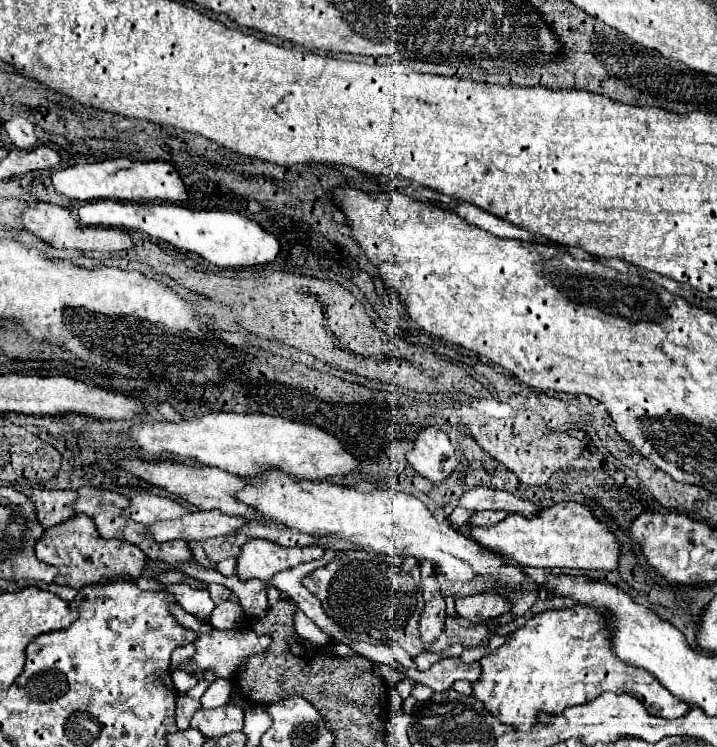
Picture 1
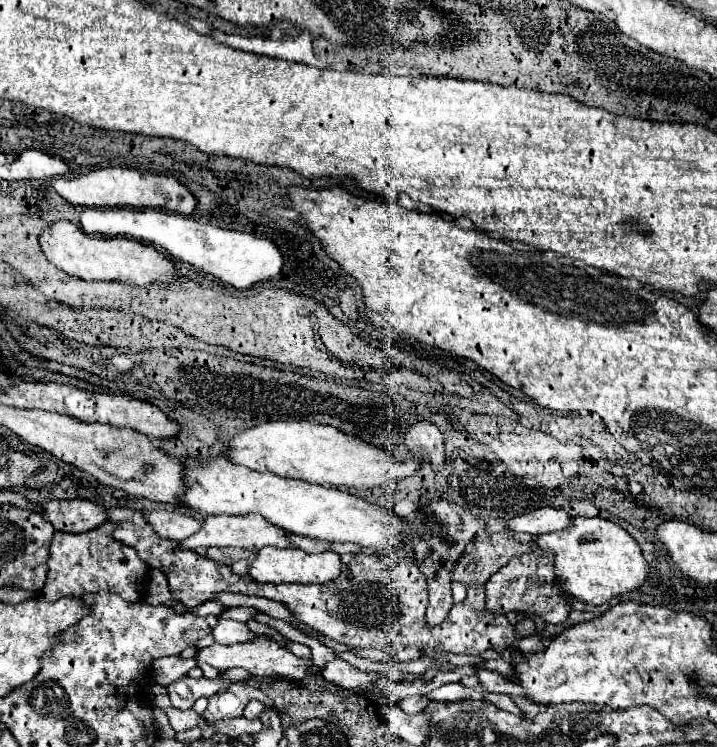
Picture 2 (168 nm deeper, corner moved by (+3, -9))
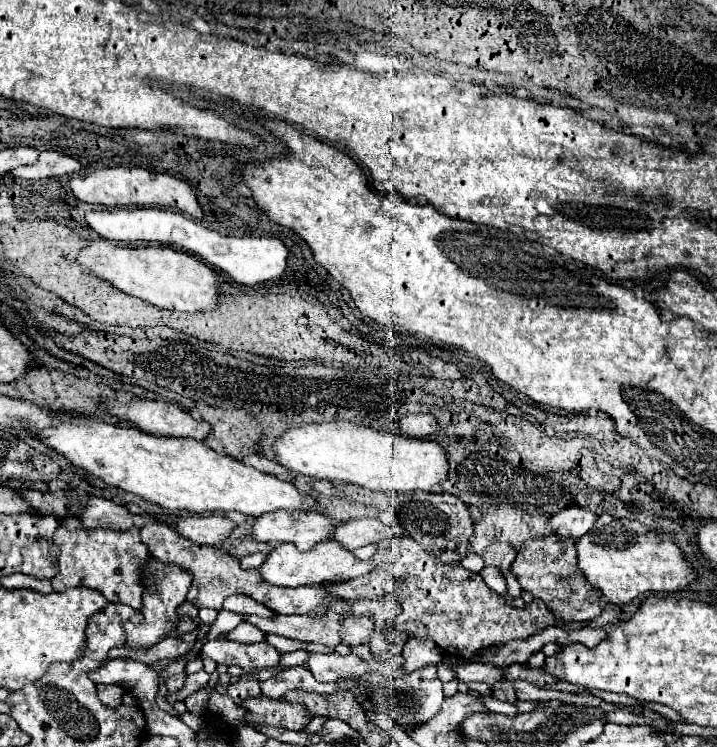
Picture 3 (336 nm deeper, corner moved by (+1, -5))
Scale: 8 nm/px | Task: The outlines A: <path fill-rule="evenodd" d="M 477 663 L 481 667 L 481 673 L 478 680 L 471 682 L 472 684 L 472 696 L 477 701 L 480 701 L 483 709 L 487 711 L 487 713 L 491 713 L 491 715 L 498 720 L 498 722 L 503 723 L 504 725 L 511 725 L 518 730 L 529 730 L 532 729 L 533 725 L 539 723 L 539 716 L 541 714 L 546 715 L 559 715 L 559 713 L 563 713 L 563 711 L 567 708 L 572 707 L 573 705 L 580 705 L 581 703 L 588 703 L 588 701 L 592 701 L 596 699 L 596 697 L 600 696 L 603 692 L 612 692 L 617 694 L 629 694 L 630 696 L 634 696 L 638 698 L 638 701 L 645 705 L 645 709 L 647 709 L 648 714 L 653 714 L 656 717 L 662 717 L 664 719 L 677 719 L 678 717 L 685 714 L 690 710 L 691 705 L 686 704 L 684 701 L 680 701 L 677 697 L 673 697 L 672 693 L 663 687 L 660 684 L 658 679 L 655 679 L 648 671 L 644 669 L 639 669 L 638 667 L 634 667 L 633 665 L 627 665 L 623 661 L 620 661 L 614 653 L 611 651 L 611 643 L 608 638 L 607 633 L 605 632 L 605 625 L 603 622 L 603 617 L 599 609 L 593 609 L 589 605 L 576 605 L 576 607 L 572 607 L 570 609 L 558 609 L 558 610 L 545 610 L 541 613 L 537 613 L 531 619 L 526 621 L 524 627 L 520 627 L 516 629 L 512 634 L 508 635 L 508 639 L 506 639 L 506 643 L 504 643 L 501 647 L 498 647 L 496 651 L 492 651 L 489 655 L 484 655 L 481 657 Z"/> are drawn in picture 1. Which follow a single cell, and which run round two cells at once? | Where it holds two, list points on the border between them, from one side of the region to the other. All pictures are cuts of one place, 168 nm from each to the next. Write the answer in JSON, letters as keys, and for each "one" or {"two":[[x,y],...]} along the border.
{"A":"one"}

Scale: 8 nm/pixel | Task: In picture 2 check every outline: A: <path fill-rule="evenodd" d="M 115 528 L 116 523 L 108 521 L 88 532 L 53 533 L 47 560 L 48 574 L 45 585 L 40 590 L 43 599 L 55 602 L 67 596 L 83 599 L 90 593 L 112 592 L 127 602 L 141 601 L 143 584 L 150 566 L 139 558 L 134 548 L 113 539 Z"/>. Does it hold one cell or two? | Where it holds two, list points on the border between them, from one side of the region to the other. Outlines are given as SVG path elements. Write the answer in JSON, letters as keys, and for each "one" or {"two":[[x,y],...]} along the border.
{"A":"one"}

